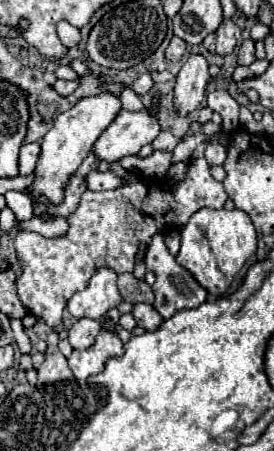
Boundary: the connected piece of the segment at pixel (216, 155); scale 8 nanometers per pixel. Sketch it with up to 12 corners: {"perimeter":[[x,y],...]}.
{"perimeter":[[215,138],[205,148],[209,166],[223,166],[227,148]]}

